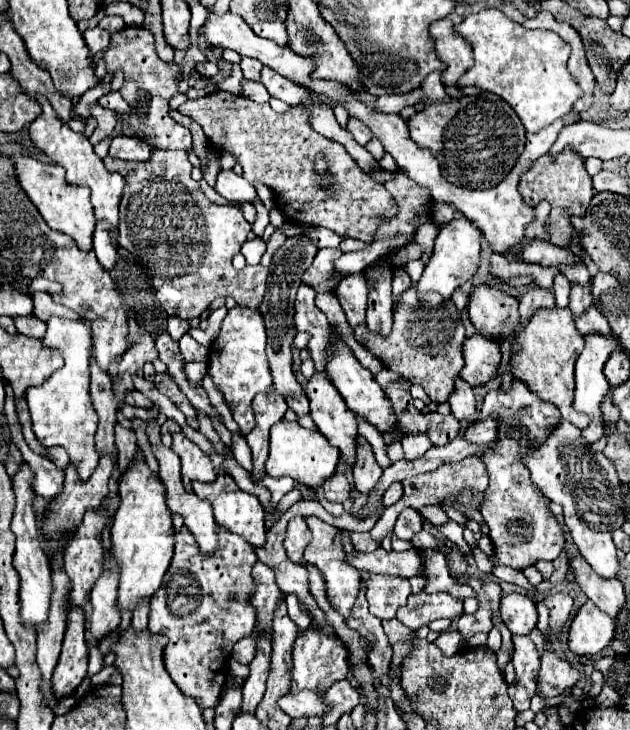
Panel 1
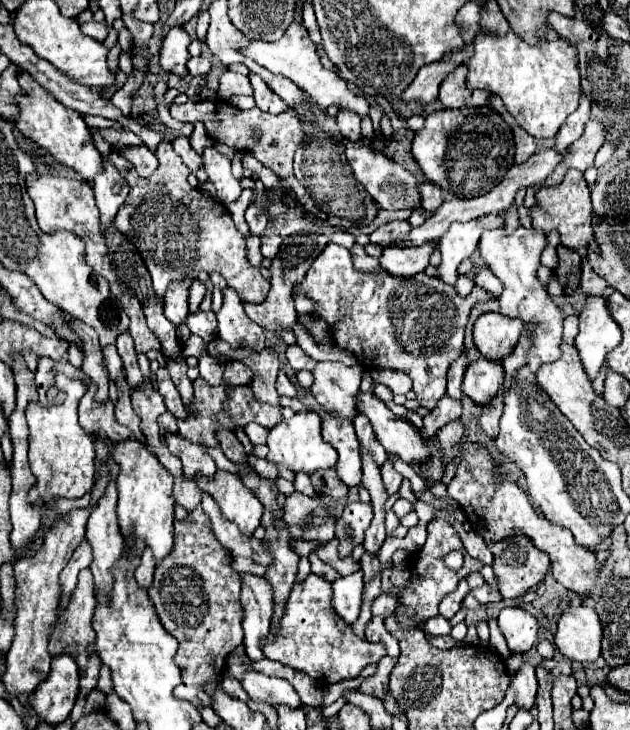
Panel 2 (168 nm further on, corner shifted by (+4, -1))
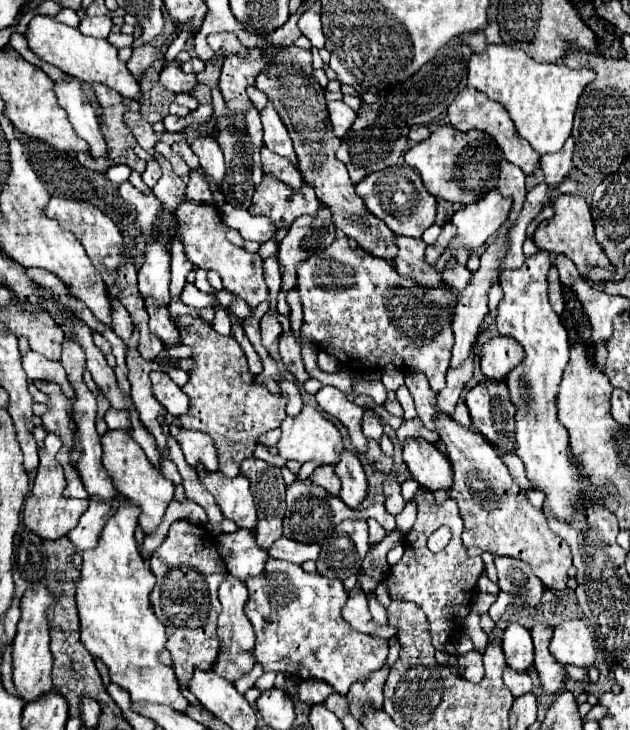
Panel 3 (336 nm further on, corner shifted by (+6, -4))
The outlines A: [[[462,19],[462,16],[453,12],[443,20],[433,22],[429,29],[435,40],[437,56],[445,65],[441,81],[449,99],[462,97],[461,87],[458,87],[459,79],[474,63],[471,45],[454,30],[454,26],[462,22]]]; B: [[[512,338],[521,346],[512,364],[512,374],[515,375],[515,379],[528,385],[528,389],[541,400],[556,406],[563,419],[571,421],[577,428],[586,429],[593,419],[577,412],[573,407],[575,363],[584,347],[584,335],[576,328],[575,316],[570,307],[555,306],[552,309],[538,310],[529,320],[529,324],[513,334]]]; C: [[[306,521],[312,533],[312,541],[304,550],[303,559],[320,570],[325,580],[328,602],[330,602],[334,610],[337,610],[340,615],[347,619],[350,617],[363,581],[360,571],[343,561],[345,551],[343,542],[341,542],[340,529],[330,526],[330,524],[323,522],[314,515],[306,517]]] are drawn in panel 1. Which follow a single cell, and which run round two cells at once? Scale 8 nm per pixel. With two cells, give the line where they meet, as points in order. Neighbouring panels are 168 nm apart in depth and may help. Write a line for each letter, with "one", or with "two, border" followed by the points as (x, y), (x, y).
A: one
B: one
C: one

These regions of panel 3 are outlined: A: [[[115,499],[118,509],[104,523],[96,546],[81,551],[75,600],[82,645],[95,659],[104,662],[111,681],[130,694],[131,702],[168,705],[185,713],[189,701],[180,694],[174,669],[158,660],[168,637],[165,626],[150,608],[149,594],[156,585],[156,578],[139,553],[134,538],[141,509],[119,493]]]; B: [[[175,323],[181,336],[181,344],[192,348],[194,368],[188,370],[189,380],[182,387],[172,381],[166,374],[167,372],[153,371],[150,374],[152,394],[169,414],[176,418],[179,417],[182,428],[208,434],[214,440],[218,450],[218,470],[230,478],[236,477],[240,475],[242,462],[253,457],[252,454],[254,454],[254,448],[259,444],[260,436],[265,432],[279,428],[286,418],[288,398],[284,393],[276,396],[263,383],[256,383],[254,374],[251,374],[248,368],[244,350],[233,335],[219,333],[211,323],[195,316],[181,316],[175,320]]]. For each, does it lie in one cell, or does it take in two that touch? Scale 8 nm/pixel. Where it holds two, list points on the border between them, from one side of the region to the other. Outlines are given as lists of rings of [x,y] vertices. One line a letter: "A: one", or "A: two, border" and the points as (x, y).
A: one
B: two, border (181, 387), (180, 389), (188, 398), (188, 408), (179, 417)

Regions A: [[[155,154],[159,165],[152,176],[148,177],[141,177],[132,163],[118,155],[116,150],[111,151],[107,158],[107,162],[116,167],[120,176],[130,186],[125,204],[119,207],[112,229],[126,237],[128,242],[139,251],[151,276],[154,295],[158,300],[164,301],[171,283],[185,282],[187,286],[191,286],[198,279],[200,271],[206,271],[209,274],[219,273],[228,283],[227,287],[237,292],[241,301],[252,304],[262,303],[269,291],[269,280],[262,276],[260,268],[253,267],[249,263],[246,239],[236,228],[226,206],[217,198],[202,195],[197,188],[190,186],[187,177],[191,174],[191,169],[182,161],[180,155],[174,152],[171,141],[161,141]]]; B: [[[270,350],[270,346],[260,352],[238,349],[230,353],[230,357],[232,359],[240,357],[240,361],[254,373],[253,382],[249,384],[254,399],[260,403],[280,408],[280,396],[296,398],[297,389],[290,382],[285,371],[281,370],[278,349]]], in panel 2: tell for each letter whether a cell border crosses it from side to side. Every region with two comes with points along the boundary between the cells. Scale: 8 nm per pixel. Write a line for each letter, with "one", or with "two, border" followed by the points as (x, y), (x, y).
A: one
B: two, border (281, 370), (277, 373), (275, 382), (275, 389), (280, 395)

